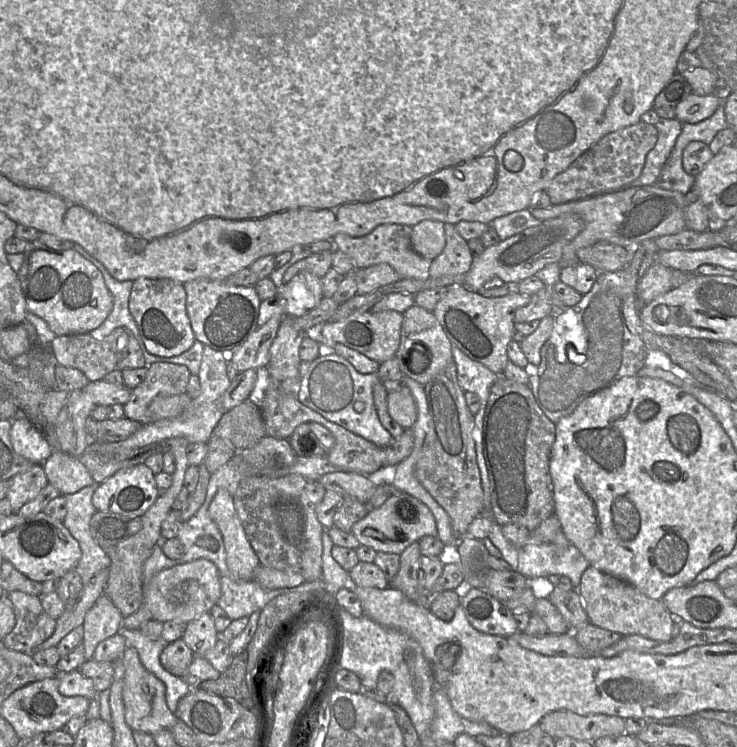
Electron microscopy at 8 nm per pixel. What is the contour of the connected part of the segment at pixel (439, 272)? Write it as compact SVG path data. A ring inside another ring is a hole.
M445 223L446 244L443 251L432 261L430 277L465 276L473 263L467 241L457 232L455 225Z

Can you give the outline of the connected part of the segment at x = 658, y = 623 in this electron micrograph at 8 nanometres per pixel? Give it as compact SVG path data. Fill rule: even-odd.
M589 566L583 573L579 594L583 600L589 622L622 636L640 635L668 642L672 639L675 619L660 599L652 599L630 583Z

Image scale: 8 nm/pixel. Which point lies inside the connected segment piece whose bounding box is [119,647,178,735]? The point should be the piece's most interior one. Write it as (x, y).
(144, 699)

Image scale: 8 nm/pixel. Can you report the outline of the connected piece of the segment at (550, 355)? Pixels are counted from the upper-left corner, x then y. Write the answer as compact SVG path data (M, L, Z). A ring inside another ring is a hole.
M623 269L616 272L598 272L593 287L582 296L578 304L555 313L552 334L541 349L538 372L529 377L529 386L537 404L553 423L556 424L562 417L572 414L585 399L621 378L638 375L645 366L646 345L638 335L629 330L623 318L625 295L630 295L630 287L625 281Z

